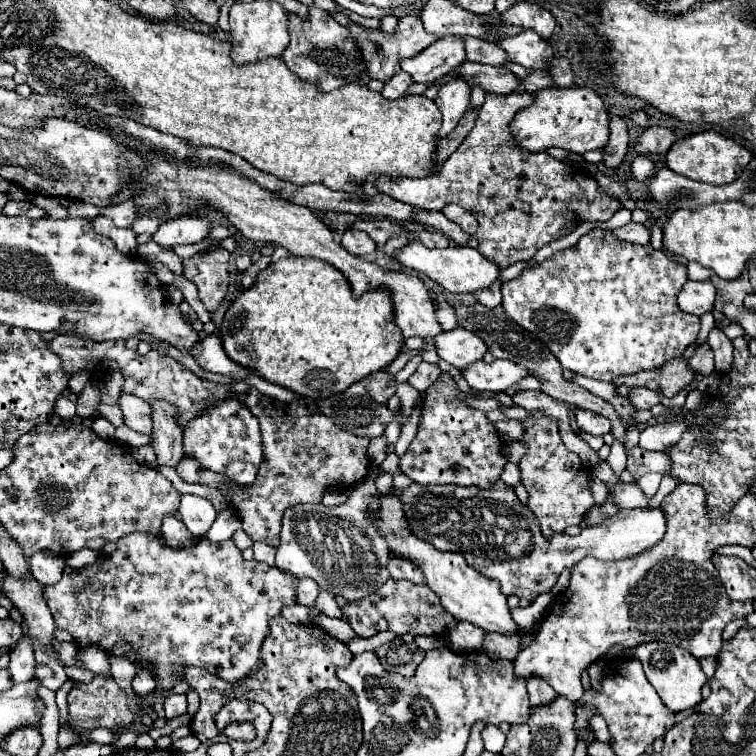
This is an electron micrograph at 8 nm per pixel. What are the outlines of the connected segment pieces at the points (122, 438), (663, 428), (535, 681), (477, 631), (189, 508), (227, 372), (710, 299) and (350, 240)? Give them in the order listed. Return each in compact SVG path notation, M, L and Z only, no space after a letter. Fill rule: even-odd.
M125 424L116 428L114 438L116 441L120 441L122 445L126 445L126 447L144 447L144 445L150 445L150 437L148 435L136 433L136 431L132 431Z
M678 421L648 425L640 433L640 447L648 451L666 451L670 445L678 443L686 431L688 431L688 425Z
M532 675L526 679L528 683L528 695L530 695L530 705L536 707L540 703L550 703L556 699L556 691L538 675Z
M458 621L454 631L448 633L448 645L452 651L480 651L484 643L486 631L482 627L476 627L470 621Z
M180 495L178 515L190 533L206 533L216 519L212 503L198 495Z
M206 335L204 339L200 339L190 349L190 355L196 359L196 363L204 371L230 377L232 381L246 381L250 375L258 375L256 371L250 371L248 367L242 367L236 361L232 361L226 355L224 345L222 345L222 341L220 341L218 335Z
M686 281L678 295L678 307L692 315L704 315L712 311L716 289L710 281Z
M348 229L344 235L342 235L342 247L352 253L352 255L358 255L358 257L366 257L370 253L374 253L376 245L374 241L362 233L362 231L356 231L356 229Z

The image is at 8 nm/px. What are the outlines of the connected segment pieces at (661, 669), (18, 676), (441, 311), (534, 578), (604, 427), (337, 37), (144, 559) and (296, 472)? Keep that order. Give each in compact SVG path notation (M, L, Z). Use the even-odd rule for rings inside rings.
M658 641L658 643L638 645L634 649L634 657L642 661L642 667L646 671L648 681L654 685L654 689L658 691L658 695L662 697L662 701L666 703L666 707L670 711L680 713L680 711L696 707L702 701L700 691L708 679L700 667L700 661L694 655L690 655L690 651L686 651L674 643L660 643Z
M26 633L18 645L10 651L10 665L8 671L14 679L14 683L24 683L34 679L36 671L36 659L34 659L34 647L32 647L32 635Z
M437 293L435 299L439 302L440 308L438 308L436 316L442 329L444 332L454 329L457 326L457 319L452 306L447 303L443 293Z
M504 481L494 483L490 489L460 487L460 485L418 485L398 489L410 529L420 539L426 539L438 549L458 551L468 559L468 565L496 579L504 595L524 597L534 601L540 593L554 587L564 567L574 567L582 557L592 555L602 561L638 555L658 545L666 533L666 515L660 507L624 509L602 525L584 527L580 535L554 535L546 541L540 533L536 515L520 503L514 489Z
M576 407L574 413L576 413L578 427L588 431L588 433L592 433L592 435L604 435L612 427L610 419L606 419L604 415L598 415L598 413L592 413L592 411L584 411L580 407Z
M310 5L310 19L302 21L298 15L290 13L290 45L284 49L282 59L292 73L300 79L316 83L322 91L336 91L348 83L366 77L364 59L358 43L348 27L340 25L328 11Z
M130 533L130 535L124 535L122 539L116 541L116 551L110 553L108 557L102 557L100 561L96 561L94 565L90 567L82 567L82 569L72 569L72 567L66 567L66 571L62 573L62 579L54 585L46 585L44 587L44 601L56 621L56 627L58 629L64 629L72 635L72 639L76 641L76 645L80 649L86 649L86 647L98 647L102 649L108 657L122 657L122 659L128 659L130 663L134 663L138 669L150 669L154 679L162 685L164 691L170 691L178 681L182 681L182 677L178 677L178 673L184 673L188 667L202 667L226 681L238 681L242 677L246 677L248 673L256 671L260 667L260 645L270 629L270 619L280 615L280 609L284 605L294 605L296 603L296 577L286 573L286 571L280 571L278 567L268 567L266 563L260 563L260 561L244 561L242 559L242 553L240 549L232 543L232 539L226 539L222 543L214 543L214 541L208 541L208 539L198 539L196 543L188 545L188 547L180 547L180 549L174 549L174 547L168 547L162 543L162 539L158 535L152 535L152 533Z
M253 387L249 389L246 397L240 399L258 417L264 441L264 461L260 465L254 485L246 487L246 491L238 491L236 483L230 483L226 477L214 475L212 471L198 467L198 463L194 463L192 459L182 459L176 465L176 471L186 483L208 483L210 487L220 489L232 501L238 515L242 515L242 529L250 535L250 539L276 547L282 515L288 507L296 503L320 503L322 495L328 489L348 487L366 477L370 465L366 457L366 447L370 439L358 439L354 435L348 435L348 431L338 429L330 419L318 413L310 415L304 401L280 403L262 395ZM228 485L234 487L234 493L226 489Z

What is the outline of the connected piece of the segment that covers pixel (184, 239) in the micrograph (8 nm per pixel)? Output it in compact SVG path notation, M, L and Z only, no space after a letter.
M190 213L162 223L158 231L152 235L152 239L162 247L170 249L174 245L198 243L206 239L208 233L210 233L210 219L200 213Z

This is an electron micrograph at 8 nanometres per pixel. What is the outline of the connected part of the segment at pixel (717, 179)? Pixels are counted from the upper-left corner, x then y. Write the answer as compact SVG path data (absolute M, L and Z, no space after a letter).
M714 129L690 135L682 141L676 141L670 147L670 151L666 153L666 165L674 173L680 173L692 181L702 181L702 183L710 183L710 185L732 183L734 179L738 179L742 175L742 171L746 169L746 165L750 161L752 161L752 153L746 147L742 147L734 139L728 139L720 133L716 133Z

